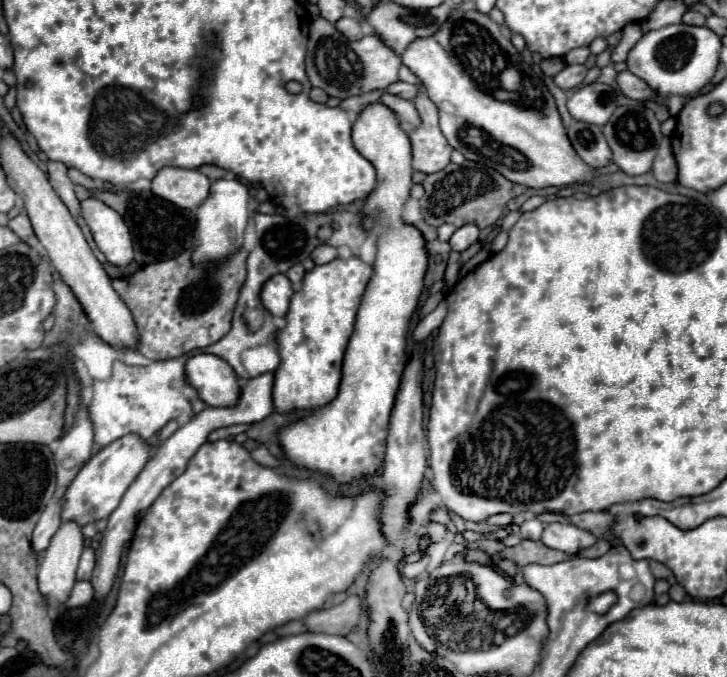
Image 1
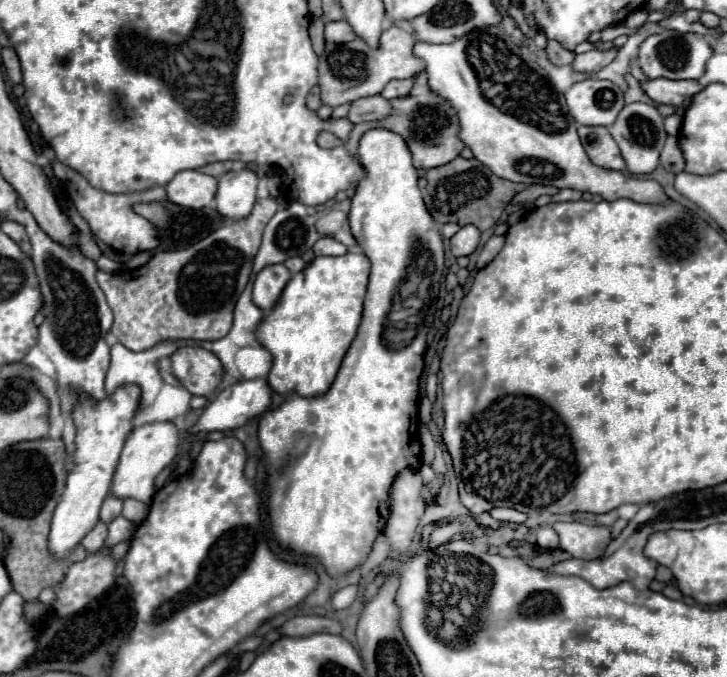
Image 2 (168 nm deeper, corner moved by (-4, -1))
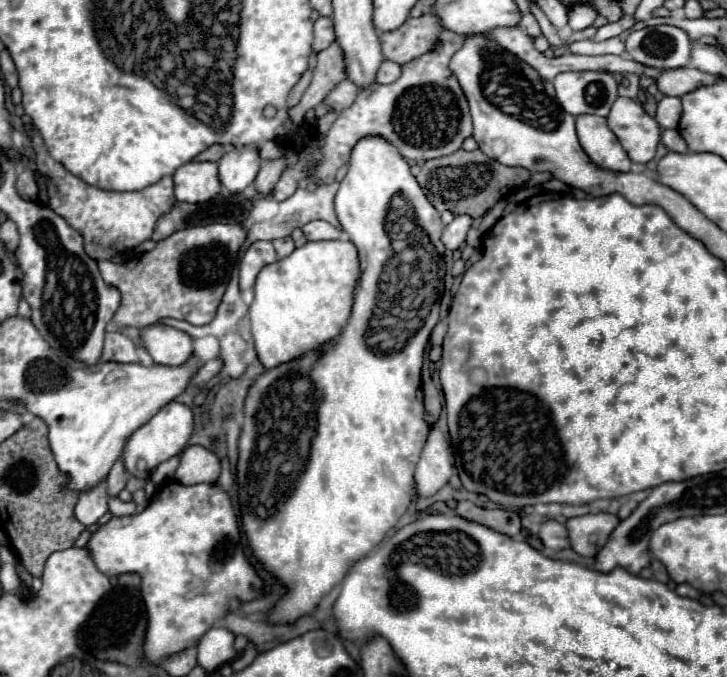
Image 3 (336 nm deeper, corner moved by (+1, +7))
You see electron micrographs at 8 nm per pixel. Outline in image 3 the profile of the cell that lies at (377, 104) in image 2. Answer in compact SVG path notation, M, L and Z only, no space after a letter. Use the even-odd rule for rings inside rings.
M347 79L347 81L341 81L341 83L327 95L325 103L331 105L333 111L343 111L343 109L347 109L347 107L351 107L351 105L355 103L359 91L361 91L361 89L359 89L353 81L349 81L349 79Z

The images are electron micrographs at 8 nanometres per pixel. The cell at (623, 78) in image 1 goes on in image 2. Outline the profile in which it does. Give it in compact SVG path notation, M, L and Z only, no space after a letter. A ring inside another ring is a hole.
M650 79L642 83L644 91L648 93L650 99L656 103L666 103L666 105L680 105L686 101L686 97L694 97L698 91L704 87L698 81L672 81L672 79Z

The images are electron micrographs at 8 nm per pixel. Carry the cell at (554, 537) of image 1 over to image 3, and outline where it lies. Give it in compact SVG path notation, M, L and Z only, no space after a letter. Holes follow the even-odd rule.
M609 513L567 519L565 527L569 531L571 549L579 555L595 557L597 551L605 545L607 537L611 535L611 529L615 529L617 523L619 523L619 519Z

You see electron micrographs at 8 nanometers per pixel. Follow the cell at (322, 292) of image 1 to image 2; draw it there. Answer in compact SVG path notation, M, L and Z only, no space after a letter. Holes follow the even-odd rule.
M362 253L340 257L314 257L300 273L292 275L272 311L260 321L256 337L272 353L268 385L276 393L314 397L328 391L344 353L356 337L366 295L370 261Z

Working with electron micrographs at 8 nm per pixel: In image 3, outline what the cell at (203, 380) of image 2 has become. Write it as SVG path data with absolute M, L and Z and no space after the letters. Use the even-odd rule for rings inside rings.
M151 325L143 333L143 343L155 363L167 367L179 367L189 361L195 353L193 339L179 329L167 325Z

